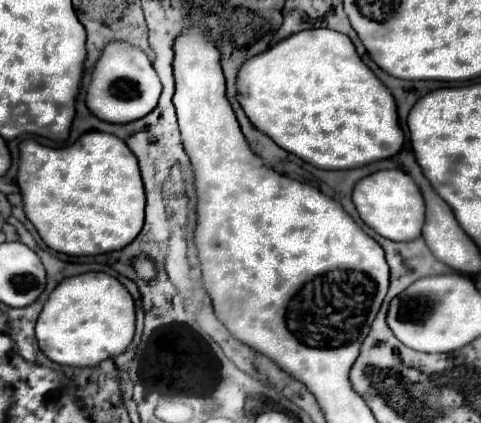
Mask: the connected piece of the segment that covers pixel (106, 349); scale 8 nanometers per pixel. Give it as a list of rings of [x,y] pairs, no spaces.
[[[107,273],[69,277],[49,295],[37,327],[41,351],[59,365],[95,367],[127,351],[135,335],[135,301],[129,291]]]

